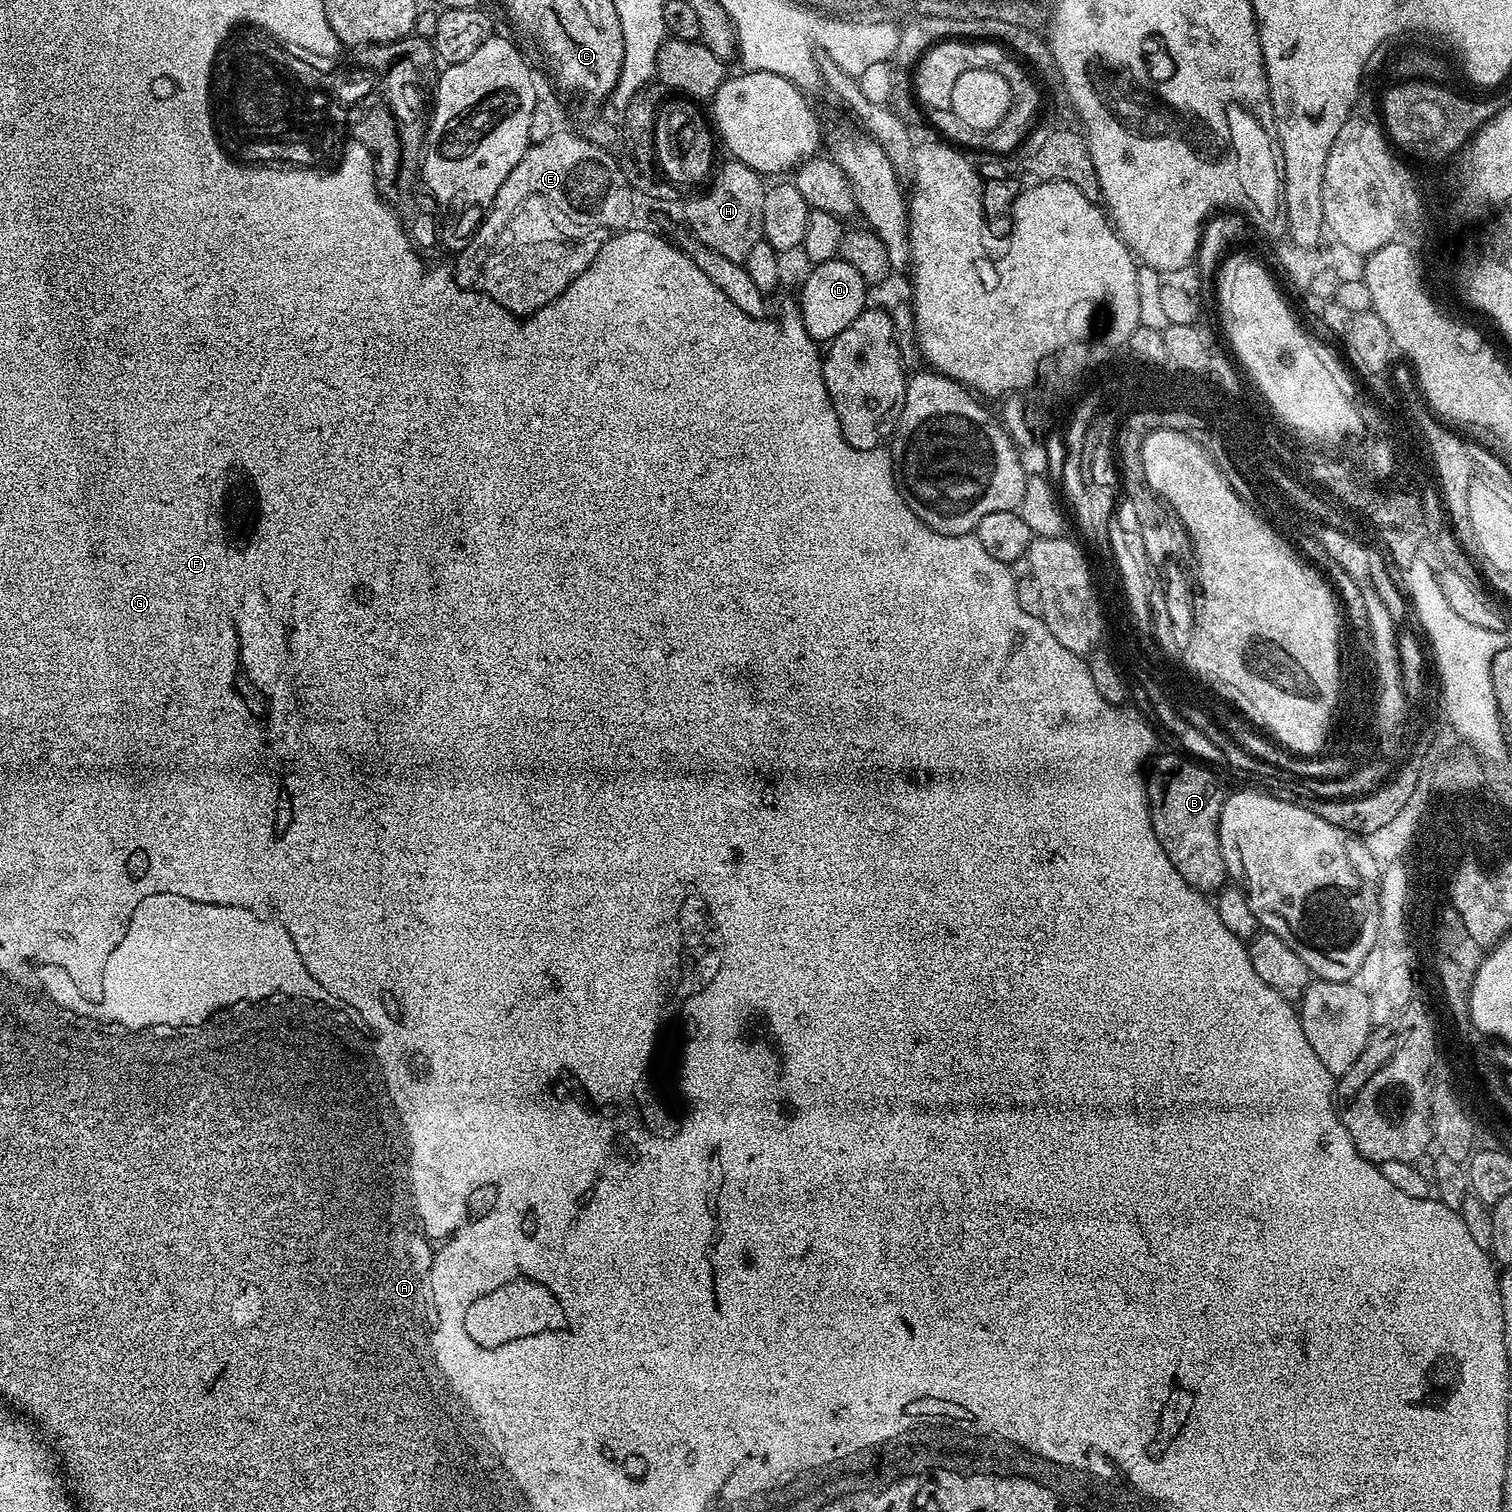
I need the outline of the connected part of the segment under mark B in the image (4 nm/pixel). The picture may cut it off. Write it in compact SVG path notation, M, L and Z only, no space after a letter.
M1183 755L1158 756L1152 776L1150 772L1146 780L1154 834L1158 842L1162 842L1162 850L1166 850L1166 858L1170 858L1174 870L1182 874L1189 886L1198 892L1215 894L1229 879L1220 849L1220 811L1225 793L1220 792L1220 784L1211 767Z

